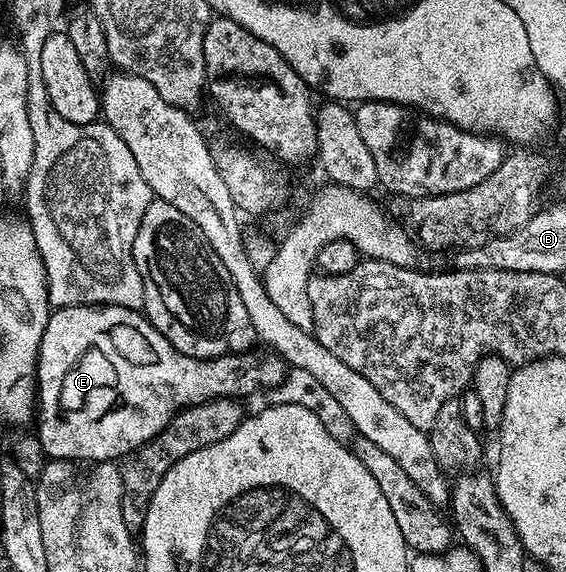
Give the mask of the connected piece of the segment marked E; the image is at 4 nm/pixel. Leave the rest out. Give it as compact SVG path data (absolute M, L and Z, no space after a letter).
M62 306L49 313L46 332L42 332L36 365L38 437L52 460L83 460L88 464L119 460L158 436L180 410L216 398L244 400L255 390L267 392L282 385L285 375L284 357L269 348L217 358L195 358L178 352L141 311L122 306Z

